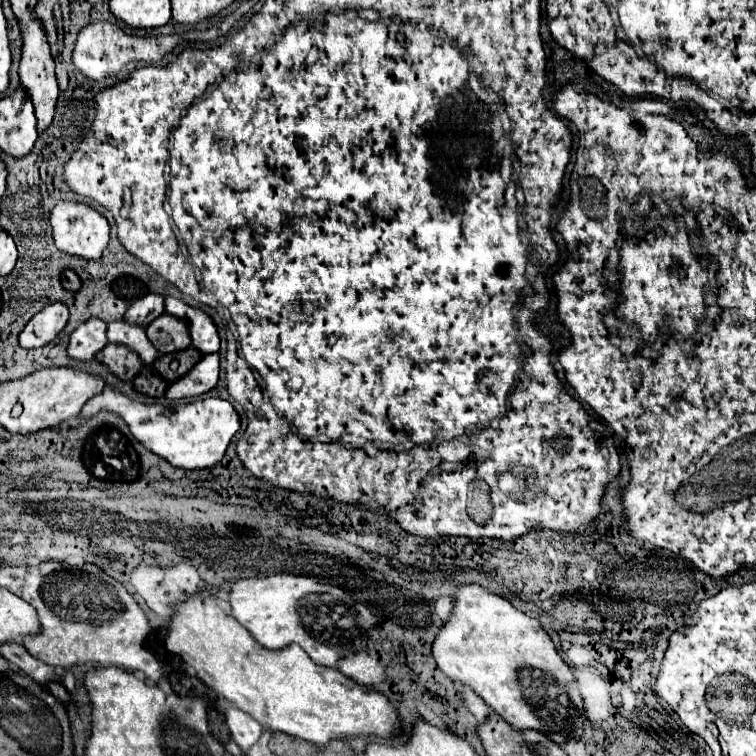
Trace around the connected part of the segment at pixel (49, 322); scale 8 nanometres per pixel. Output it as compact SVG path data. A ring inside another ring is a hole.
M54 302L52 306L46 306L22 330L20 346L42 348L50 344L58 336L58 332L62 332L66 322L68 322L68 308L62 302Z

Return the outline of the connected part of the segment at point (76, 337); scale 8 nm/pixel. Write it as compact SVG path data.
M94 318L78 326L70 336L70 344L66 350L68 356L78 362L92 360L108 344L104 330L106 330L106 324Z

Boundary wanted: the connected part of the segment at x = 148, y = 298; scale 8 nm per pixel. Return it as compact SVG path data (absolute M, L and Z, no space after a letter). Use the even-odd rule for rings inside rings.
M146 294L146 296L138 298L126 310L124 322L134 324L134 326L148 326L160 314L164 314L164 296L160 296L160 294Z

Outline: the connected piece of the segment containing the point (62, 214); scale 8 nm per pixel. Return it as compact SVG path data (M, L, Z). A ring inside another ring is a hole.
M58 202L54 210L50 212L50 224L52 224L52 234L56 248L66 254L74 254L86 260L98 260L108 246L110 238L110 226L104 216L100 216L94 208L88 204L78 204L78 202Z

